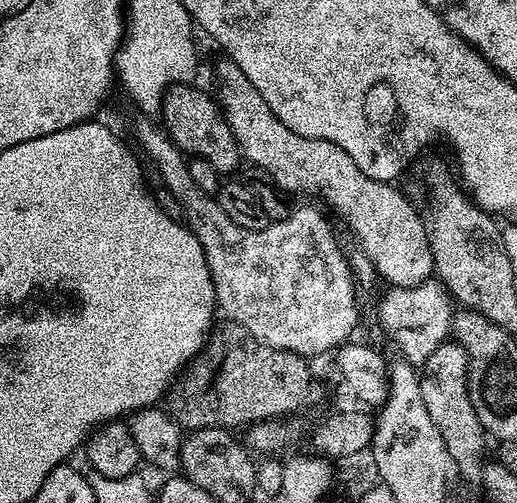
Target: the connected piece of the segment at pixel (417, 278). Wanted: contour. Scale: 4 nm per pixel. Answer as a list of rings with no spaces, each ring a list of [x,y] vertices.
[[[222,59],[217,68],[217,103],[230,129],[233,130],[240,155],[261,171],[268,172],[275,188],[287,192],[299,192],[304,188],[311,196],[320,196],[331,208],[339,211],[347,223],[362,255],[370,262],[374,275],[380,276],[393,288],[417,286],[434,273],[435,263],[427,241],[420,209],[411,205],[394,183],[374,180],[369,174],[361,174],[357,162],[333,142],[310,140],[285,126],[273,110],[249,82],[241,68],[229,59]]]

